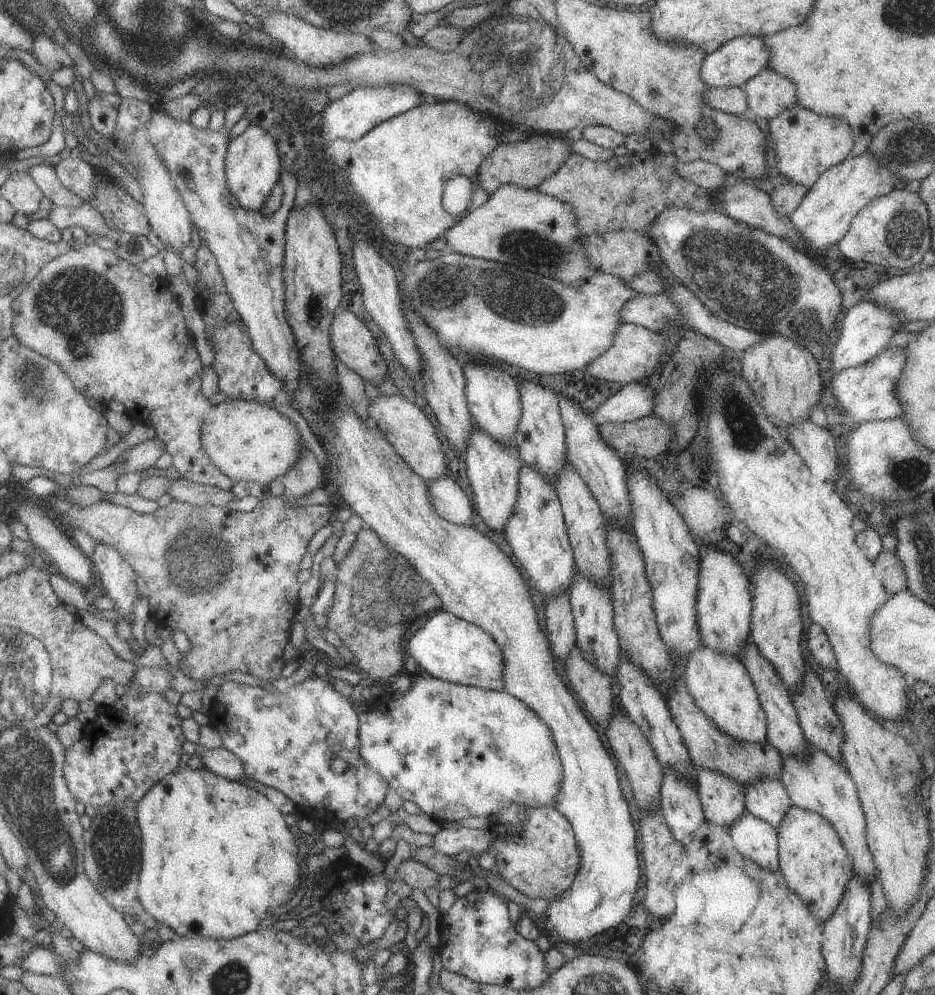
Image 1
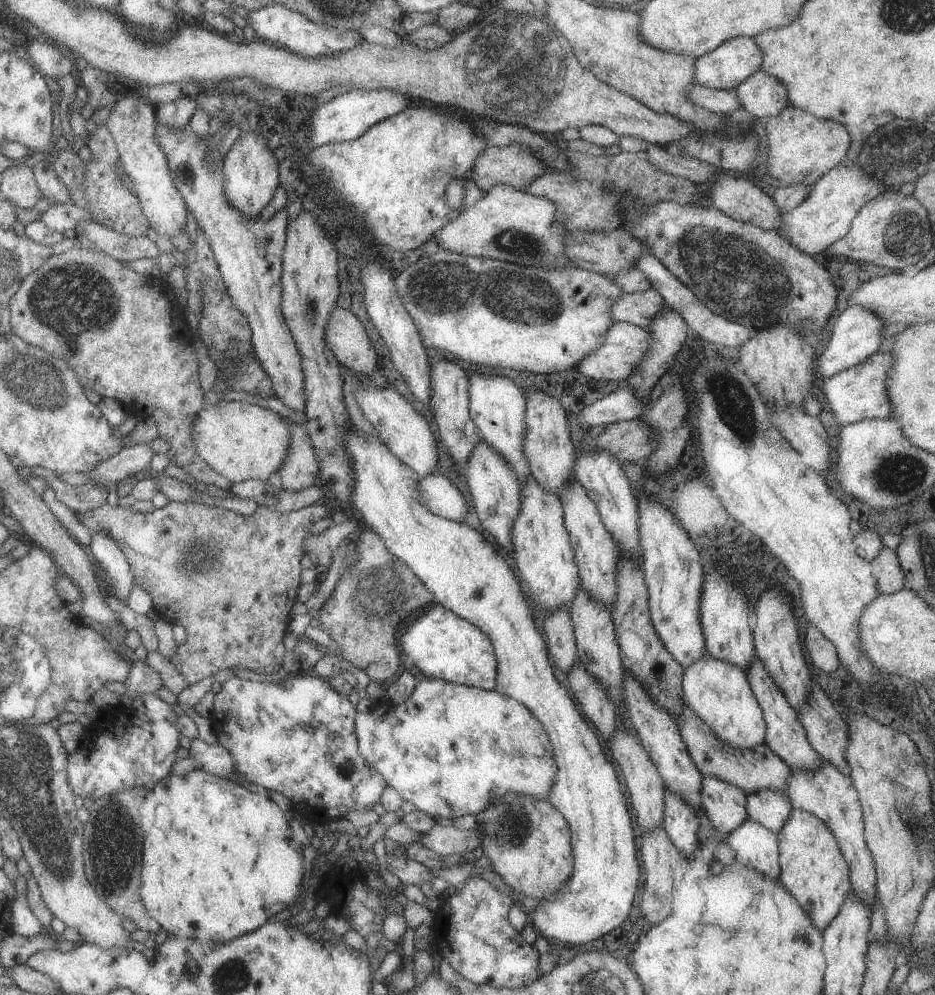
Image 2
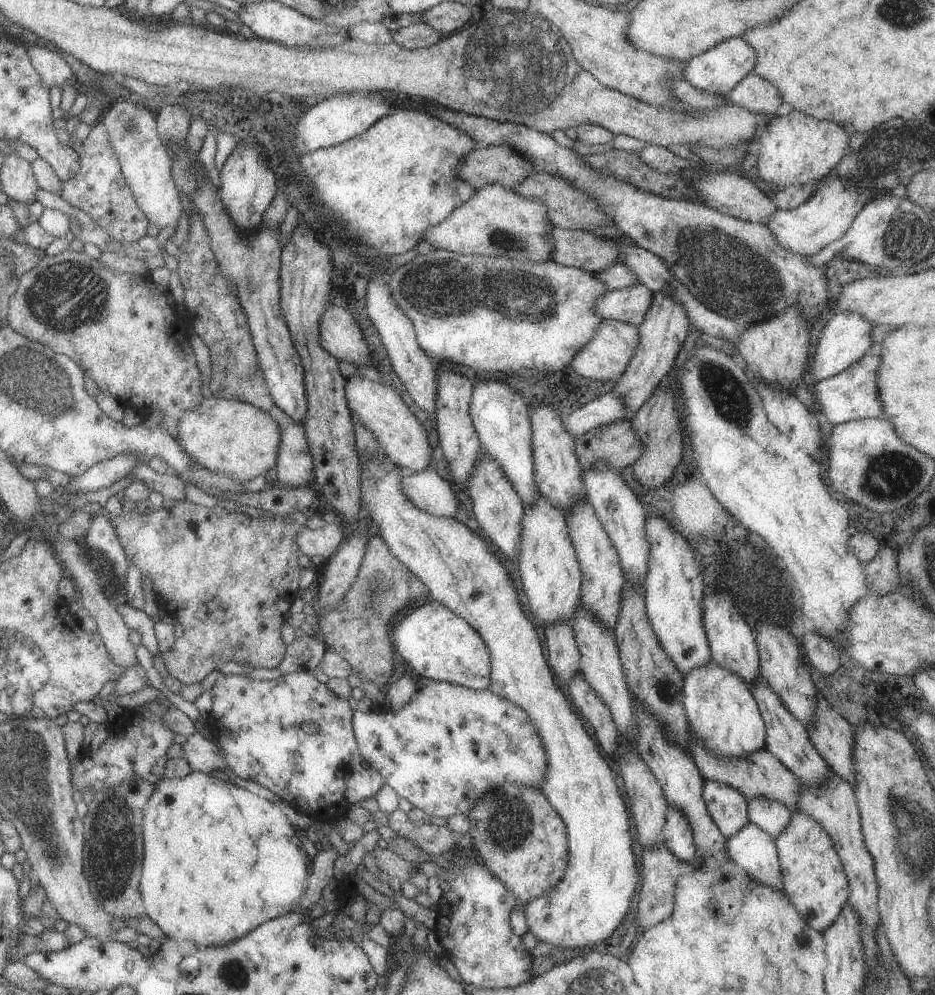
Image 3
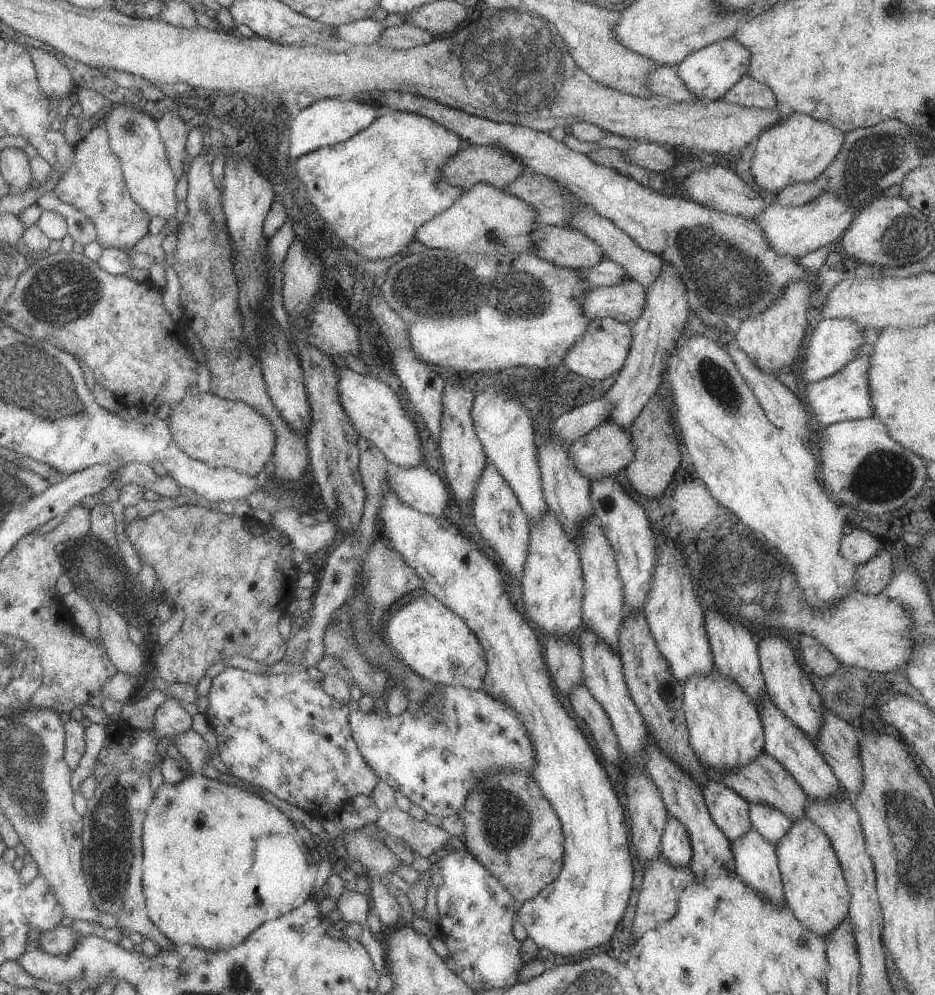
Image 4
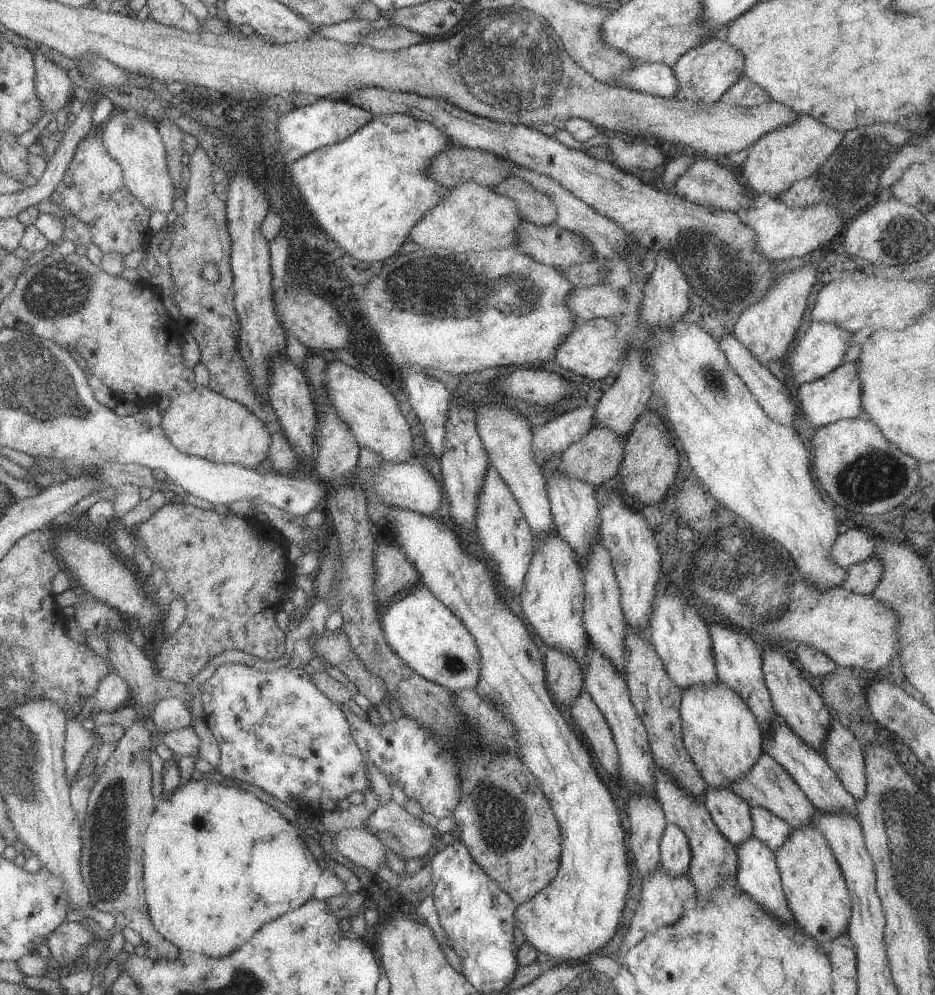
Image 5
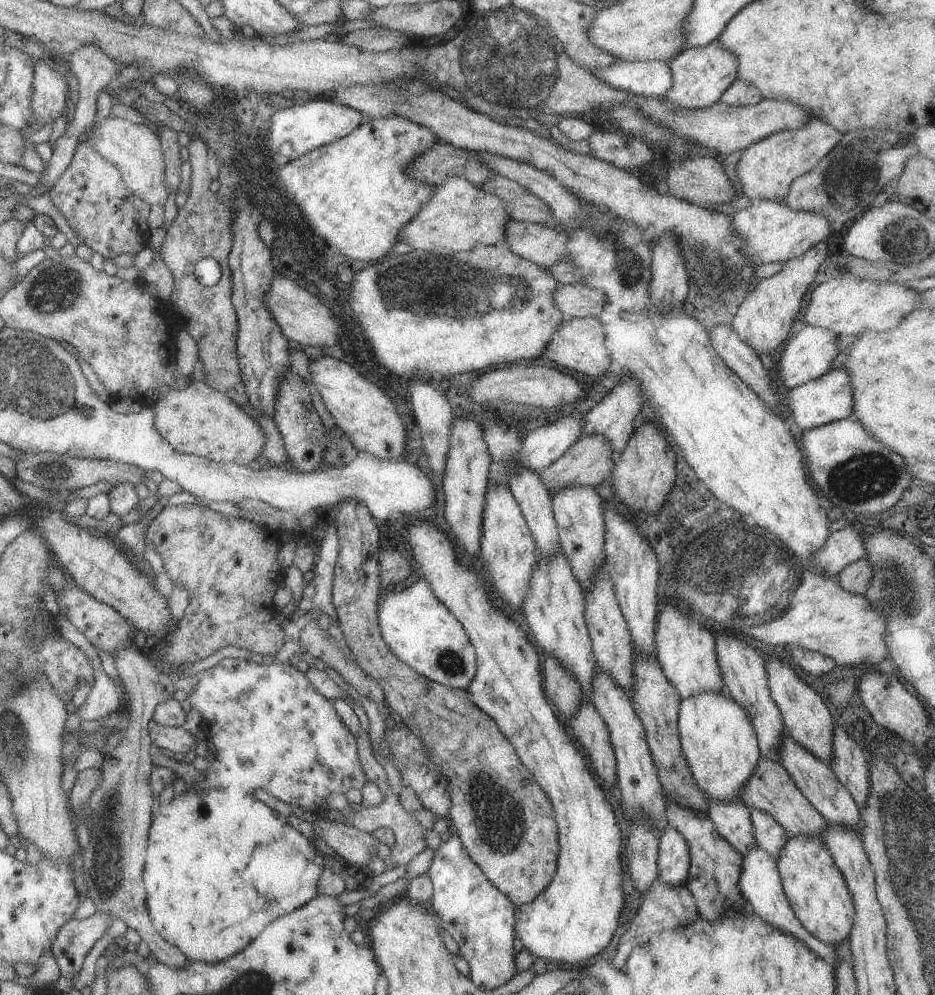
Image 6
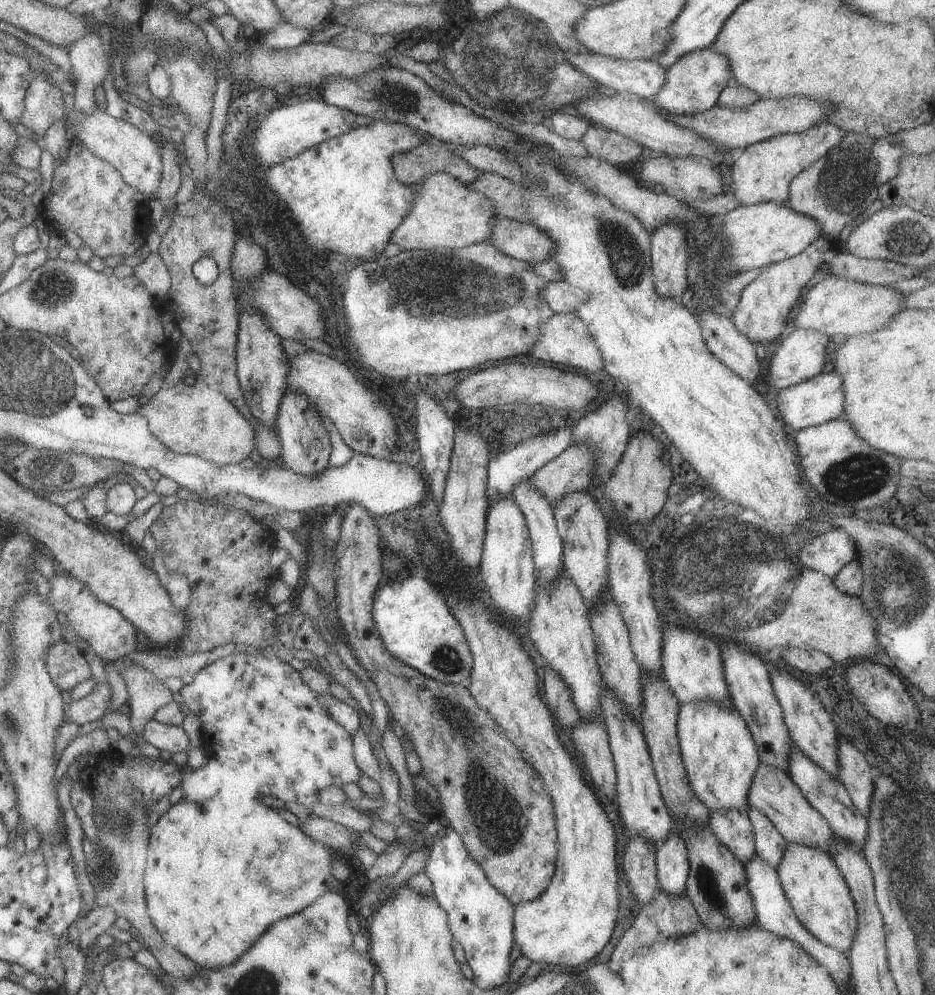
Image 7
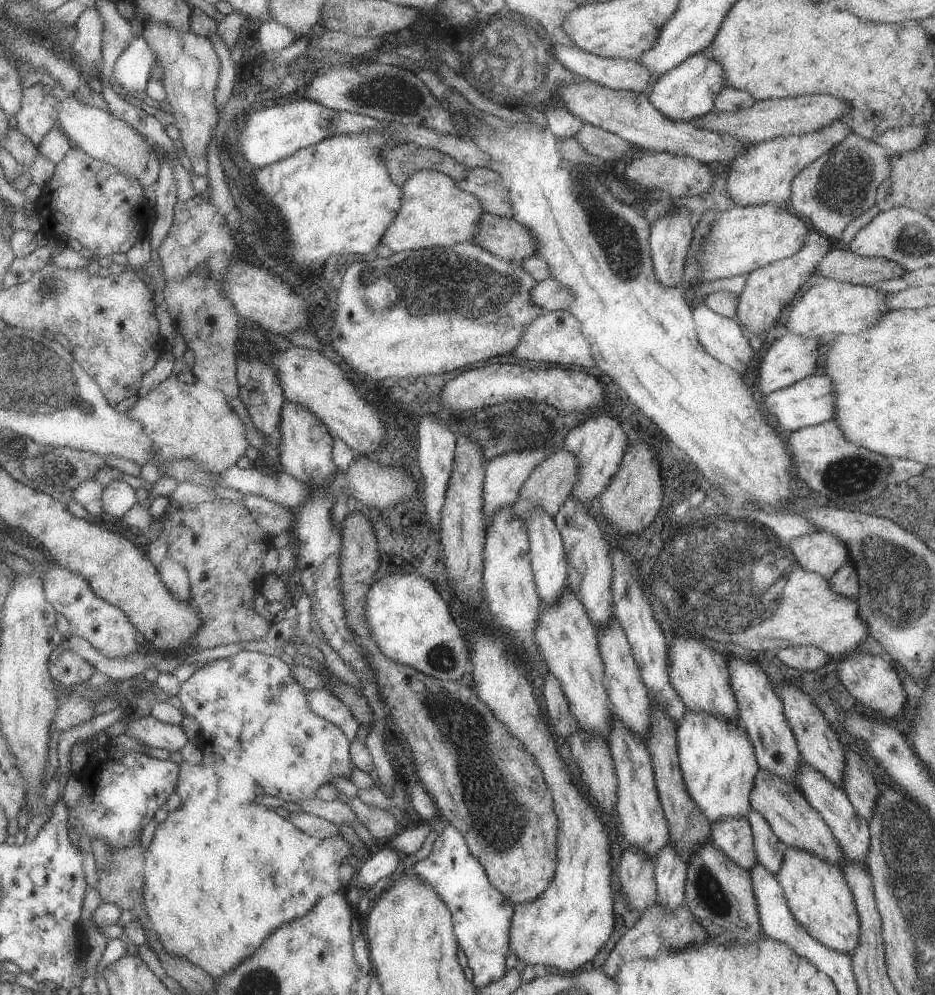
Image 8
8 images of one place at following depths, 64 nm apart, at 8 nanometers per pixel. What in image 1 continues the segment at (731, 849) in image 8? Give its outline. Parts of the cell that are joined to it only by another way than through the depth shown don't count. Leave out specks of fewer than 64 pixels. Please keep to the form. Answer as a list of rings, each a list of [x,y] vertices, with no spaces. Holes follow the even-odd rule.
[[[699,769],[698,794],[705,818],[718,826],[732,826],[744,812],[746,787],[716,770]]]

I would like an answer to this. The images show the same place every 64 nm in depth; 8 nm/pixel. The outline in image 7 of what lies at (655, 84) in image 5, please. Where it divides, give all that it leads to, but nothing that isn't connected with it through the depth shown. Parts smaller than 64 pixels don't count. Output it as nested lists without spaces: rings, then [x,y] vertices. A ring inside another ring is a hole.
[[[566,53],[565,60],[579,72],[582,72],[585,76],[591,77],[592,81],[595,81],[600,87],[611,90],[616,93],[628,92],[636,94],[641,98],[651,101],[654,96],[658,95],[660,88],[662,88],[665,82],[665,70],[662,69],[655,60],[639,60],[633,59],[632,61],[616,59],[613,57],[602,57],[601,55],[592,53],[582,55]]]

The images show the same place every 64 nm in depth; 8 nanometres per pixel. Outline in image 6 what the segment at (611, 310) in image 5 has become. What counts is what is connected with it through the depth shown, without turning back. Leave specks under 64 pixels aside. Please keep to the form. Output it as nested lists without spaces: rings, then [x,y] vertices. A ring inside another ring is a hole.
[[[564,283],[555,289],[553,300],[566,318],[587,317],[605,303],[605,295],[580,283]]]

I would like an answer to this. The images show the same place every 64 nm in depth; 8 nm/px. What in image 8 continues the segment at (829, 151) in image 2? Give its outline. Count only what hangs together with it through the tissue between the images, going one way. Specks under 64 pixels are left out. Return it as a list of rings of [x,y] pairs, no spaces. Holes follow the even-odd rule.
[[[838,120],[809,134],[775,137],[745,146],[741,154],[732,160],[732,170],[728,176],[729,196],[740,207],[770,204],[778,209],[789,209],[794,178],[822,154],[842,143],[851,133],[854,132]]]

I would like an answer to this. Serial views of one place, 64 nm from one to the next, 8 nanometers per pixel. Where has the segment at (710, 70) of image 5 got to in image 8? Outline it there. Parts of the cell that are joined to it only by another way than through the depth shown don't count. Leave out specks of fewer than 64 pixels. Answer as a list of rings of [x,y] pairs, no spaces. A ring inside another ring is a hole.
[[[707,52],[688,58],[682,65],[666,72],[652,86],[647,96],[650,103],[669,120],[690,122],[712,112],[714,98],[726,86],[723,69],[710,59]]]

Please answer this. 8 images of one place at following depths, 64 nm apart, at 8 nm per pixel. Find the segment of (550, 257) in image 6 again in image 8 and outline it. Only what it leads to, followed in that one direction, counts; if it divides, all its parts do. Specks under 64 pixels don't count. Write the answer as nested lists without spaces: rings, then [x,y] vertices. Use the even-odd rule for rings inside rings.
[[[484,213],[479,232],[471,243],[504,261],[518,262],[535,254],[535,242],[529,231],[512,217]]]

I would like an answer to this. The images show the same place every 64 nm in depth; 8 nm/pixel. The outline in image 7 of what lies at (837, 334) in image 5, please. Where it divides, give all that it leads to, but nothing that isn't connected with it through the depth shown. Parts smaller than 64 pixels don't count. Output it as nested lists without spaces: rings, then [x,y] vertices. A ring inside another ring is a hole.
[[[796,329],[787,338],[784,338],[779,343],[780,346],[774,350],[770,364],[768,364],[767,384],[774,390],[786,389],[820,375],[822,368],[830,360],[831,355],[825,354],[828,343],[829,338],[820,332],[811,329]]]

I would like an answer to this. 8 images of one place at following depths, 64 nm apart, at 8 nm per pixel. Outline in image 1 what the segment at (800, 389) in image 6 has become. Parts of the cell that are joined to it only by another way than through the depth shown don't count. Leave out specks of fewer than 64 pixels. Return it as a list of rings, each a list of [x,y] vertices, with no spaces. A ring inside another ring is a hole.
[[[894,346],[882,351],[860,366],[848,367],[833,373],[829,377],[832,394],[840,406],[840,410],[846,414],[850,425],[863,423],[864,421],[883,421],[893,418],[902,418],[904,410],[896,396],[896,384],[902,376],[902,370],[906,366],[906,352],[902,346]]]

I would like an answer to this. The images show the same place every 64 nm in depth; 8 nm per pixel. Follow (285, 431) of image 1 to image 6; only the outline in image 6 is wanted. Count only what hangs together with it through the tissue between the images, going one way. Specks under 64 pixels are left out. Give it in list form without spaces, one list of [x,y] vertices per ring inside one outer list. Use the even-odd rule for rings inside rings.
[[[192,377],[190,380],[192,382],[187,387],[179,383],[177,387],[168,388],[160,394],[152,407],[156,432],[180,454],[238,465],[247,465],[255,460],[265,444],[265,435],[256,420],[250,419],[225,393],[210,389],[206,383]]]

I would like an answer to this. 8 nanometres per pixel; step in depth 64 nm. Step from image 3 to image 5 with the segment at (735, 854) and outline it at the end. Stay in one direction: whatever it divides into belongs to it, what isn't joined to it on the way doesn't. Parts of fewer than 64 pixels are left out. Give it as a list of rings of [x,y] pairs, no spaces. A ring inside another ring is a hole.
[[[750,836],[746,842],[738,844],[736,852],[738,853],[737,884],[740,886],[740,889],[744,890],[748,896],[752,896],[752,900],[760,908],[764,908],[768,914],[772,914],[780,922],[796,926],[797,922],[794,916],[792,916],[792,911],[788,906],[788,901],[783,891],[776,853],[770,850],[764,842],[760,842],[756,836]]]

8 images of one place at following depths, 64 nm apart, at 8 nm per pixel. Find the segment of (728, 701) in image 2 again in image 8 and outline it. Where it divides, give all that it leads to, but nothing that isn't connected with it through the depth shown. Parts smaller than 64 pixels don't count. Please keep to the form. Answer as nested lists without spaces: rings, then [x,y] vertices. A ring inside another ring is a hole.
[[[687,709],[685,718],[677,726],[679,768],[687,794],[700,813],[711,823],[726,818],[743,818],[751,814],[751,793],[759,772],[755,751],[747,733],[740,724],[734,725],[721,717],[707,713],[694,713]]]

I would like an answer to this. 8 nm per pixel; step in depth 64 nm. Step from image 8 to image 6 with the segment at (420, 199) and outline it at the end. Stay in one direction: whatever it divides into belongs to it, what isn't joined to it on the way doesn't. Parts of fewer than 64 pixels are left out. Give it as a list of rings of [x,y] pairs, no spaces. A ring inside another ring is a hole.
[[[462,177],[448,178],[441,187],[437,187],[432,198],[418,210],[416,218],[408,222],[398,234],[400,242],[410,245],[413,249],[433,251],[435,248],[446,248],[452,251],[470,251],[476,246],[501,245],[506,242],[506,228],[512,222],[506,212],[506,202],[498,196],[482,190],[478,185],[464,180]]]

